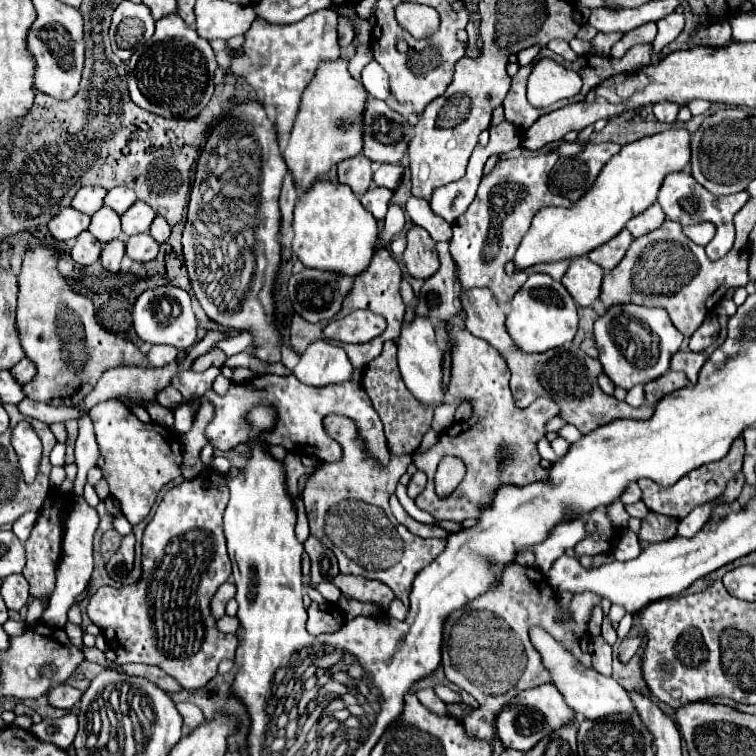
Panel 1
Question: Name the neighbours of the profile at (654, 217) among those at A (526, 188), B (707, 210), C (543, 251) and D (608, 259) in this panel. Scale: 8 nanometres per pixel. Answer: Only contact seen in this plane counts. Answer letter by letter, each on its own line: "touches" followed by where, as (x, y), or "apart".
A: apart
B: touches (661, 209)
C: touches (639, 213)
D: touches (629, 232)

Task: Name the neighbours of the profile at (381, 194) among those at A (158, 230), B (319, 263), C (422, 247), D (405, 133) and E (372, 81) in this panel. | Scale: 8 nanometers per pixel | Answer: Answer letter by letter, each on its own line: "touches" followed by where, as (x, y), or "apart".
A: apart
B: touches (367, 210)
C: apart
D: apart
E: apart

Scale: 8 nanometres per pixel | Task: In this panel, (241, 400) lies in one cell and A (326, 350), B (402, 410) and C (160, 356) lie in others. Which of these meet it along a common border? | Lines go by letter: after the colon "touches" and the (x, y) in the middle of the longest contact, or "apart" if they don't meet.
A: touches (318, 386)
B: touches (378, 415)
C: apart

